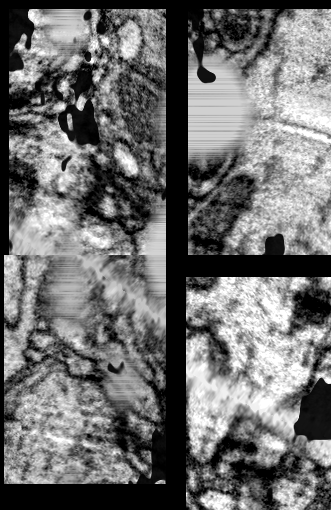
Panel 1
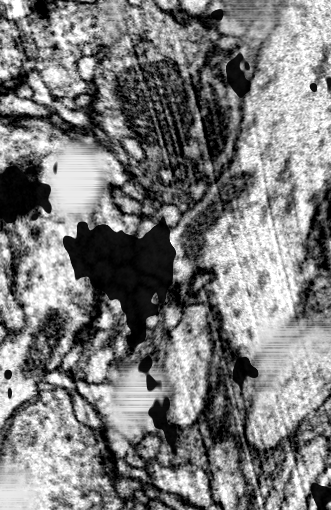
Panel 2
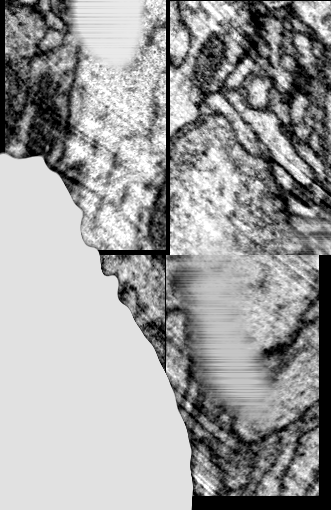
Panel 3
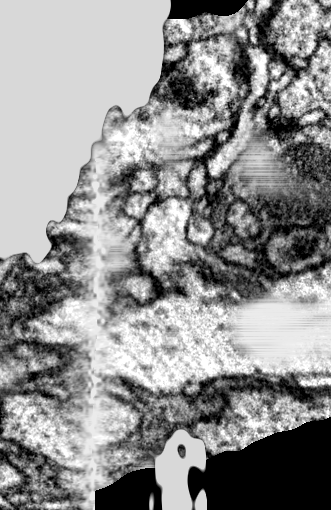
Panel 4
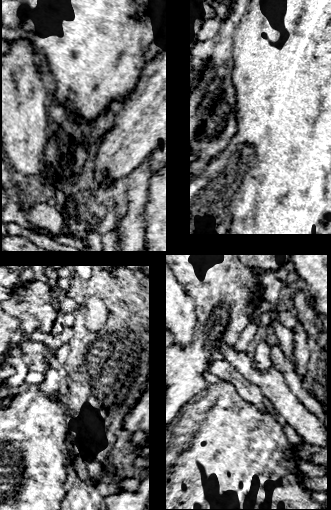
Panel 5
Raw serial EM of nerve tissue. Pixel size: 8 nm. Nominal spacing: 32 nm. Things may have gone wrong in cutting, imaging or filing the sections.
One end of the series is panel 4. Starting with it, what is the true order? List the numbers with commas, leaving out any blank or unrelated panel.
4, 2, 3, 5, 1

